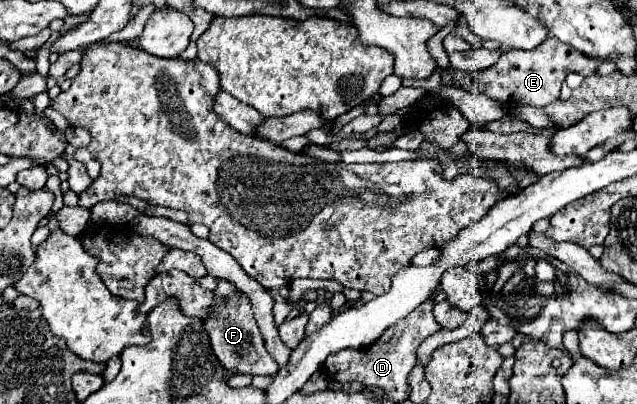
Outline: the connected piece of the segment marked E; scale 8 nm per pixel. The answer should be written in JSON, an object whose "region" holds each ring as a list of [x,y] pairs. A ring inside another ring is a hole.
{"region":[[[548,38],[546,42],[542,42],[540,46],[536,46],[534,50],[510,50],[504,52],[500,56],[500,60],[490,66],[488,70],[484,70],[482,76],[486,82],[486,94],[498,102],[508,102],[514,104],[530,104],[530,106],[548,106],[552,102],[558,100],[560,96],[560,86],[564,82],[564,78],[570,72],[578,72],[582,76],[592,76],[596,66],[602,60],[598,58],[588,58],[582,52],[574,50],[572,46],[556,40],[556,38]]]}

